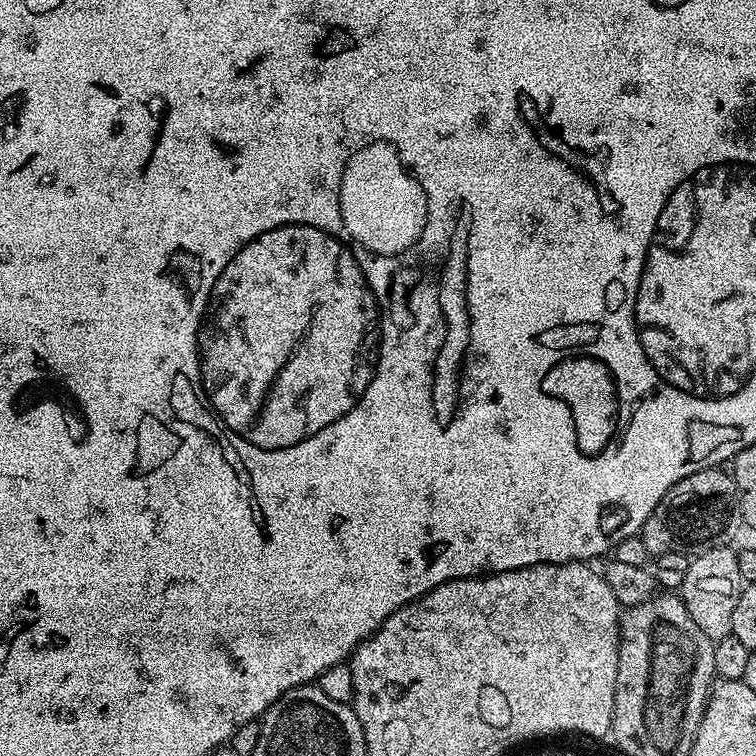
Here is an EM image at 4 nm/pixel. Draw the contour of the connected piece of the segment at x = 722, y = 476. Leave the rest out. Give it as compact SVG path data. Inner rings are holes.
M717 466L698 470L698 474L690 474L682 478L654 506L650 518L646 518L644 527L640 529L638 535L645 548L653 557L663 554L663 552L683 552L685 554L696 554L715 548L723 548L731 545L732 539L736 536L736 531L741 531L742 521L740 518L740 499L736 493L736 483L732 481L731 475L723 467Z

